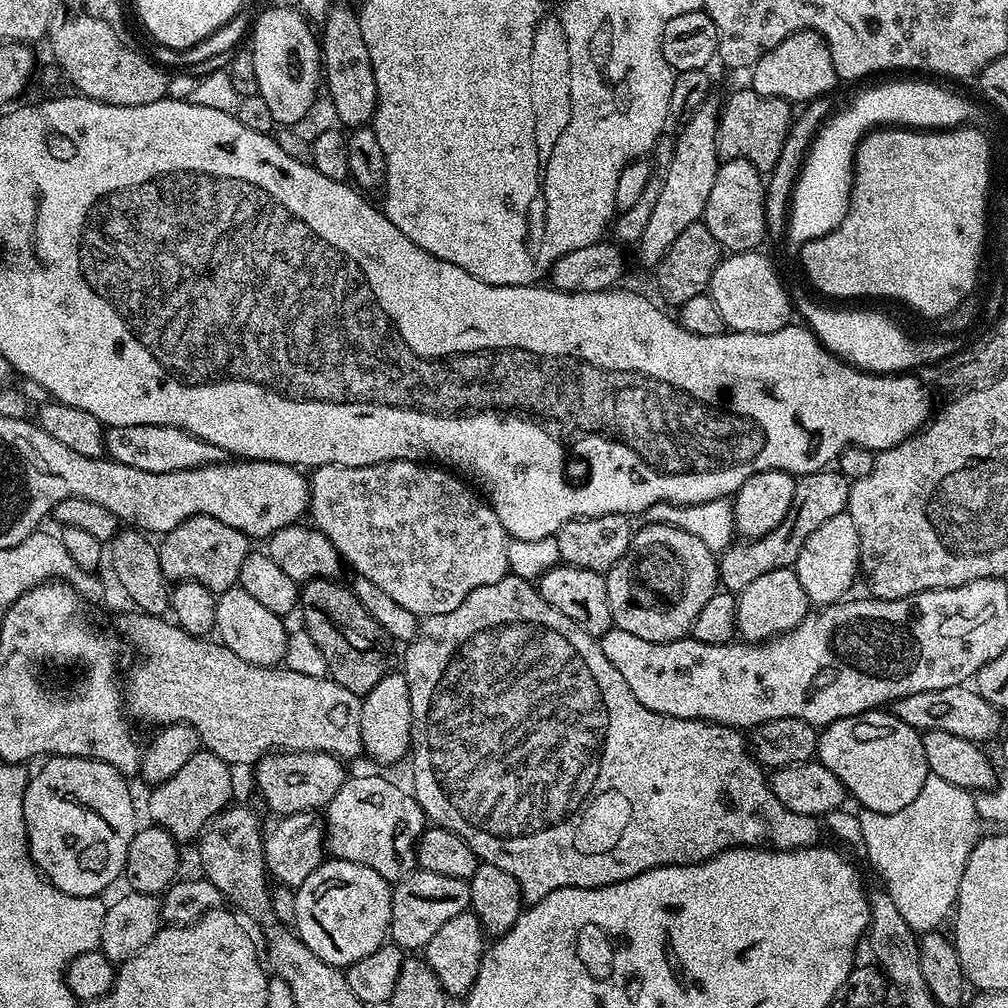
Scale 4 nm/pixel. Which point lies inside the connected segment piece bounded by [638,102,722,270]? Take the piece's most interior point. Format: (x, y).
(686, 184)

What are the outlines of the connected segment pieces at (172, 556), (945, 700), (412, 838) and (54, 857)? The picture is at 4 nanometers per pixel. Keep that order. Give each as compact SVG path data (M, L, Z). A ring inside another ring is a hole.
M209 516L183 520L174 526L174 530L163 533L161 540L164 541L158 544L160 565L169 582L202 582L202 586L217 594L237 587L242 561L250 550L249 537L244 536L242 530L234 530L234 526L226 526L226 522L218 522L218 518Z
M964 684L946 686L942 690L922 690L922 694L910 694L895 701L890 711L902 722L906 722L906 726L915 728L921 734L933 730L946 730L946 734L954 734L958 738L977 742L992 739L995 741L1001 735L999 734L1000 719L1002 719L1000 709L986 702L986 698L982 698L975 687Z
M349 775L326 805L327 851L337 860L370 866L389 882L403 880L417 867L416 843L425 827L426 817L416 797L384 776Z
M50 756L43 761L44 764L37 772L31 773L28 785L24 791L24 821L26 822L26 834L28 835L28 853L32 856L32 863L40 871L45 880L49 880L58 890L75 896L100 896L117 879L121 879L126 862L126 854L130 850L130 842L136 836L138 823L136 824L136 804L132 801L132 792L128 789L129 781L114 766L106 762L98 762L90 758L78 758L77 756Z

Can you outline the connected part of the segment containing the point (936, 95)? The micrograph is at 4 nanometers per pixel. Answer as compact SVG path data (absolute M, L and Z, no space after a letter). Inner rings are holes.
M923 79L900 80L897 84L880 84L877 88L868 88L849 108L844 108L835 113L828 123L820 129L816 139L813 140L808 150L808 157L804 159L803 170L796 180L795 190L792 192L792 209L789 212L786 244L792 251L799 248L814 238L822 238L822 234L830 234L846 218L848 203L852 197L852 173L856 167L856 148L860 141L869 132L881 126L903 126L908 130L951 130L963 125L968 116L968 104L960 96L939 88L936 84L923 84Z

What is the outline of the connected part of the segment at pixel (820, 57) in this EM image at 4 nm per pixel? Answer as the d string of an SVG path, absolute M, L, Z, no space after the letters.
M810 30L790 34L778 42L774 50L762 54L762 58L752 65L750 75L753 92L789 102L807 102L819 96L827 96L833 91L831 88L838 84L834 62L830 58L830 46L826 46L822 34Z

